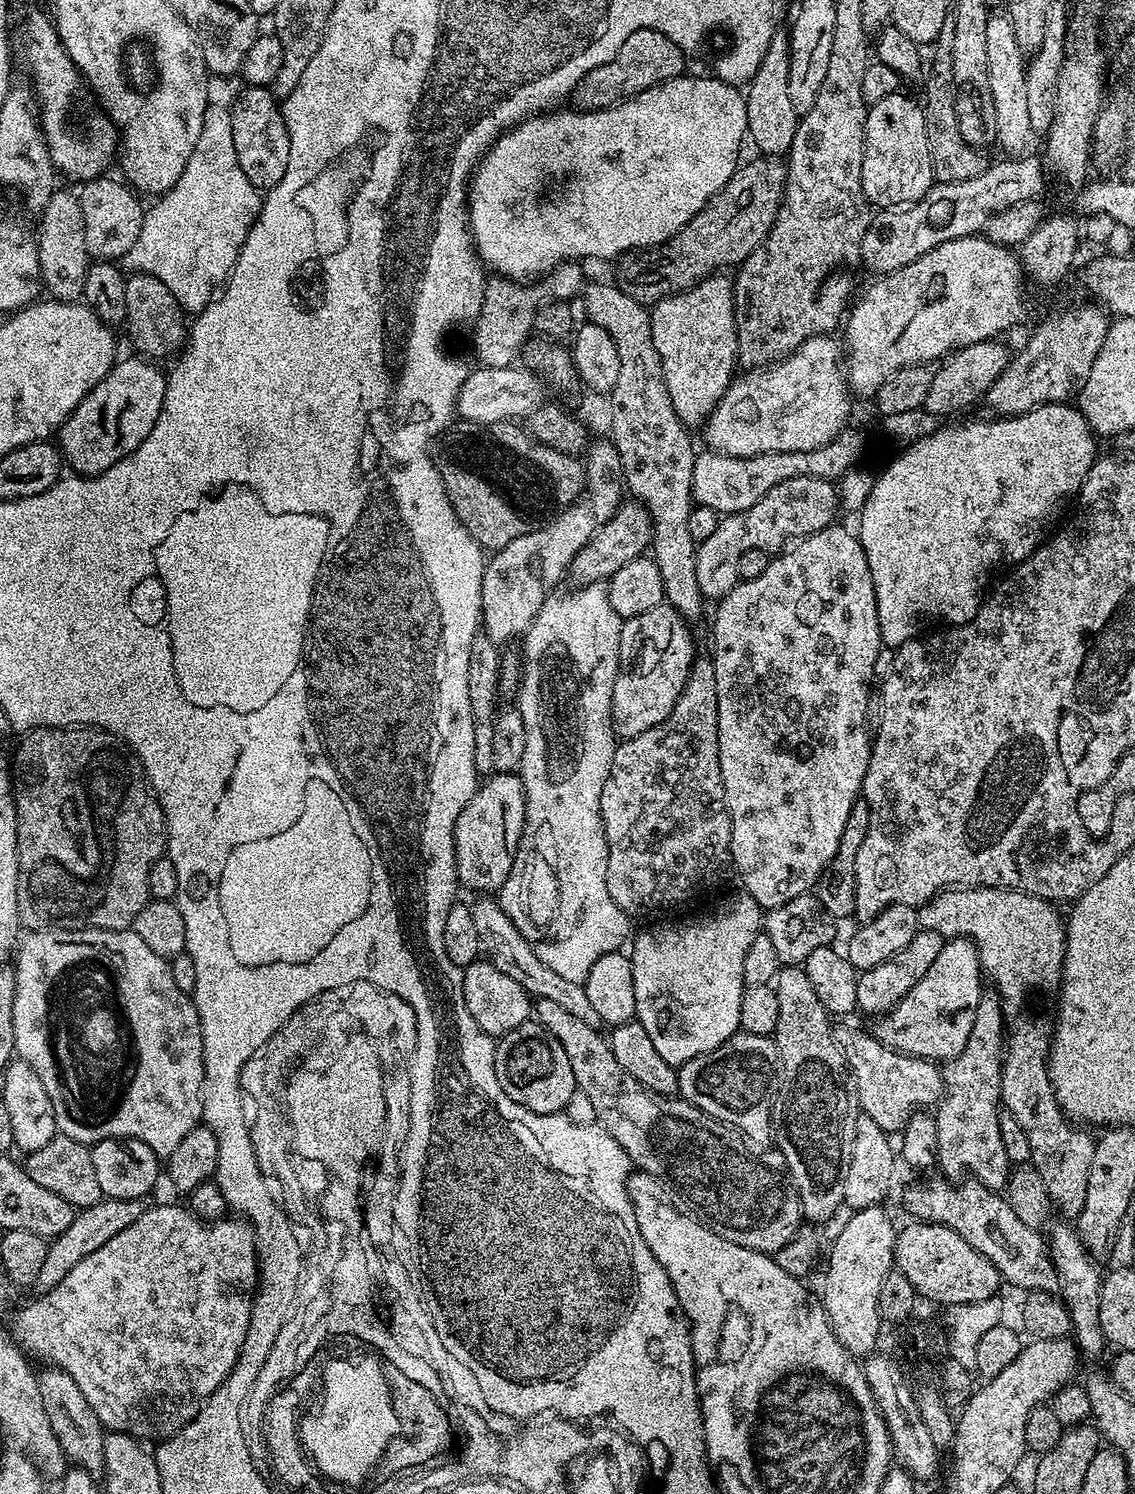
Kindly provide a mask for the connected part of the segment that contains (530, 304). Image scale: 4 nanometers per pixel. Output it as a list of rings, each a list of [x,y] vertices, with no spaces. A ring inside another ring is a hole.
[[[492,278],[484,285],[482,310],[474,321],[476,329],[472,332],[472,344],[476,347],[476,356],[486,368],[511,368],[521,359],[524,345],[533,335],[534,314],[551,297],[560,302],[565,299],[564,288],[560,284],[552,284],[547,288],[540,284],[537,288],[527,288],[524,282],[507,278]],[[496,279],[496,280],[492,280]],[[548,292],[552,296],[548,296]]]

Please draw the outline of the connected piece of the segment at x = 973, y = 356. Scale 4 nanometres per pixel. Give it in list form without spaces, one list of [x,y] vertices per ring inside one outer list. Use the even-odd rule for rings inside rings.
[[[999,339],[983,340],[977,344],[968,344],[957,348],[934,371],[934,382],[930,382],[930,394],[926,394],[923,411],[933,412],[936,416],[952,416],[971,404],[985,399],[994,386],[994,382],[1006,370],[1010,359],[1010,351]],[[944,364],[944,365],[943,365]]]

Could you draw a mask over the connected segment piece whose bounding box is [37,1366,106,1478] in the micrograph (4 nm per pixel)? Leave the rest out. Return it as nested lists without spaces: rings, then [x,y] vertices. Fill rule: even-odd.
[[[44,1366],[39,1369],[37,1375],[39,1393],[42,1394],[43,1409],[50,1420],[50,1427],[54,1430],[54,1436],[64,1451],[65,1458],[75,1467],[81,1468],[89,1476],[96,1478],[104,1470],[104,1438],[106,1429],[100,1423],[98,1414],[86,1402],[82,1390],[62,1369],[55,1366]]]

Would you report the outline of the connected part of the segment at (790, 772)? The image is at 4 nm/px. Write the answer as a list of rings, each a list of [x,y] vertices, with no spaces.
[[[833,526],[805,536],[787,550],[773,555],[758,578],[737,582],[725,596],[720,597],[715,608],[710,659],[714,662],[714,678],[718,678],[718,758],[732,823],[731,863],[734,868],[736,864],[736,872],[744,883],[741,884],[743,891],[750,893],[760,903],[761,909],[771,910],[815,889],[817,878],[834,858],[838,842],[842,842],[842,830],[846,830],[846,818],[850,818],[854,802],[861,799],[866,766],[870,762],[873,737],[870,735],[870,720],[868,724],[868,703],[874,700],[872,679],[876,676],[882,645],[874,582],[859,535]]]

